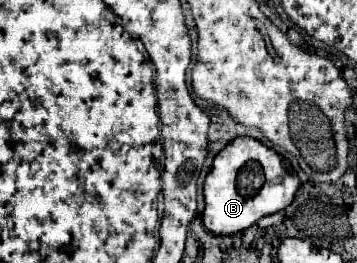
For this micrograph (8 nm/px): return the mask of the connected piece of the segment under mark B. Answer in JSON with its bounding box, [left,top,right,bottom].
[202,137,300,235]

